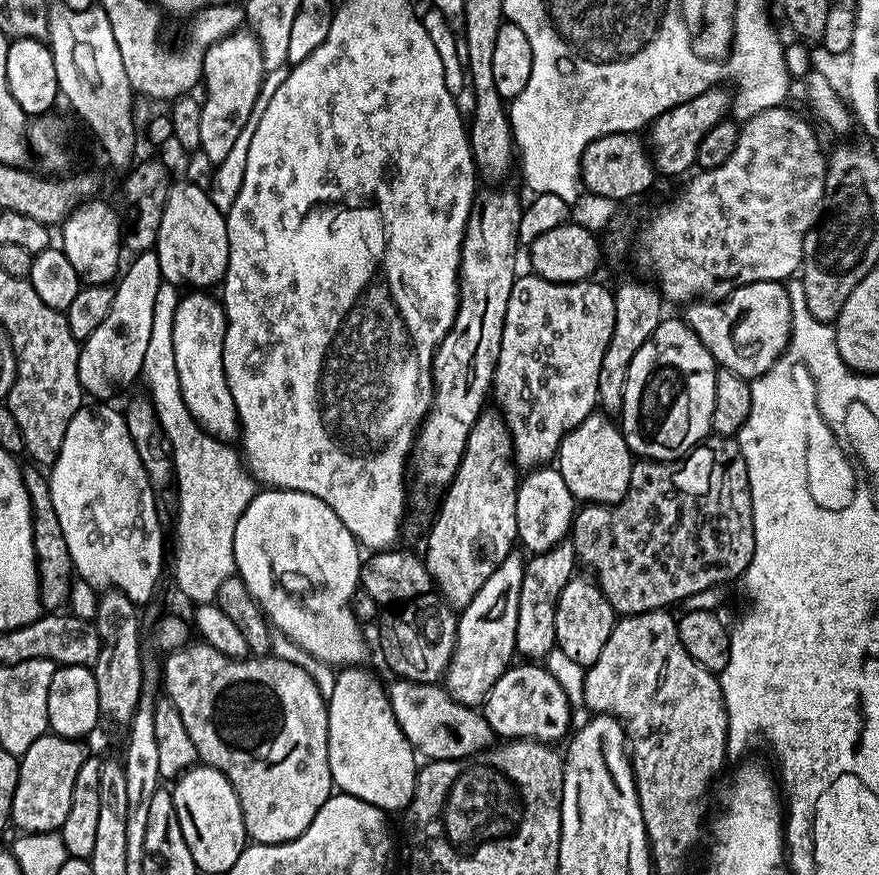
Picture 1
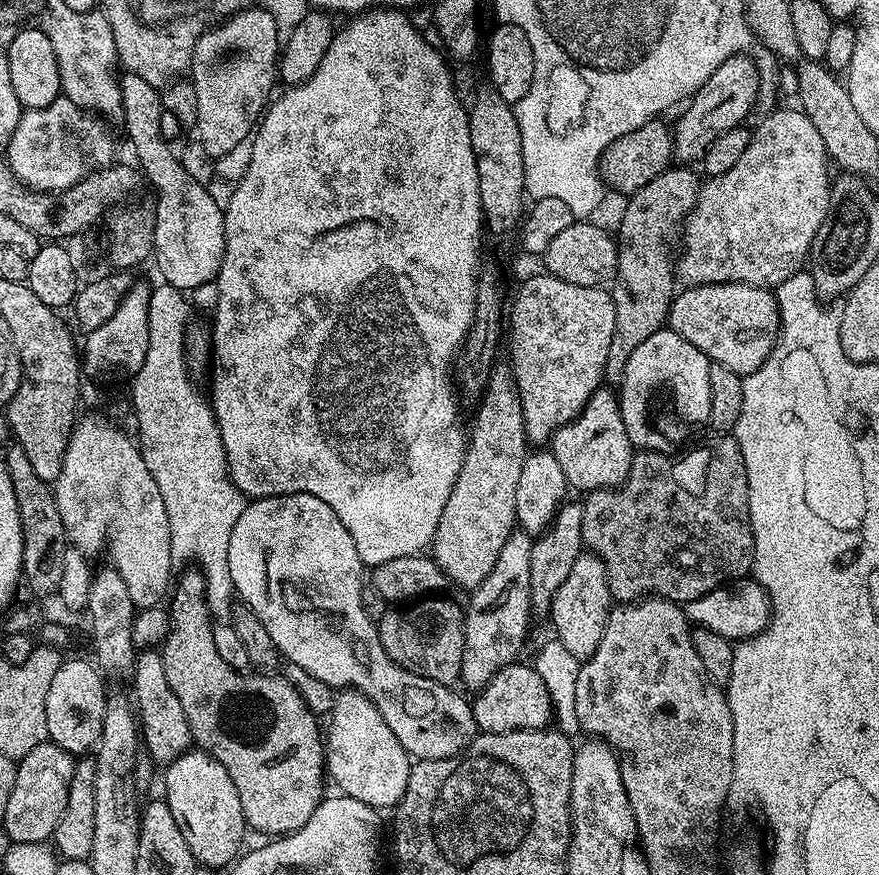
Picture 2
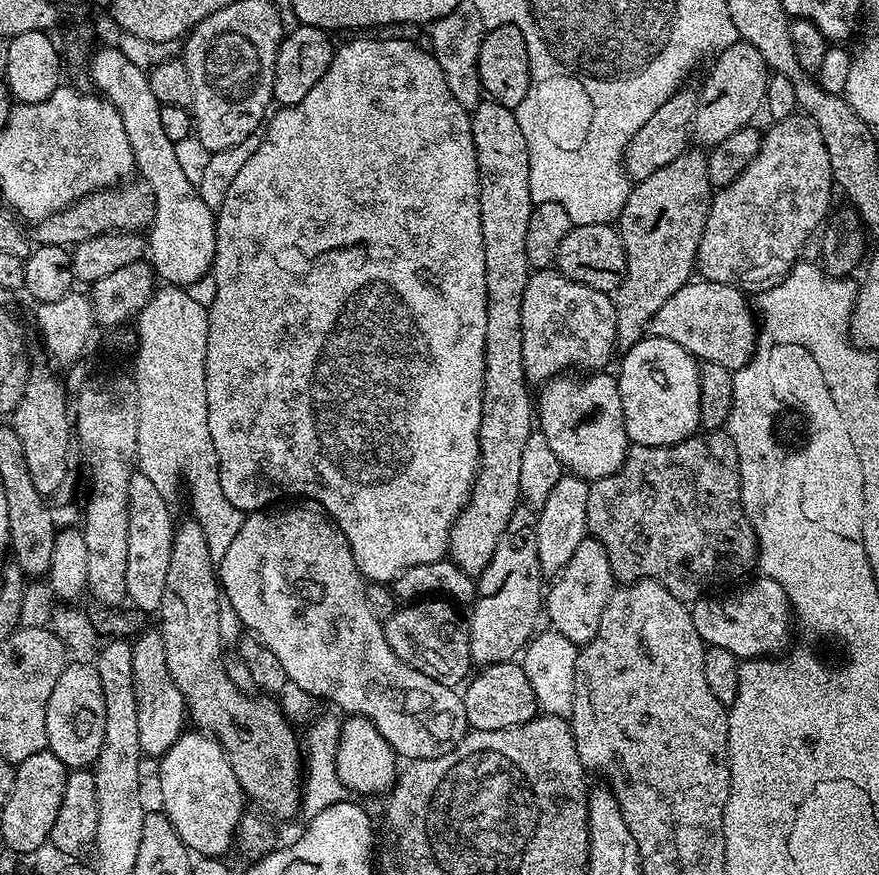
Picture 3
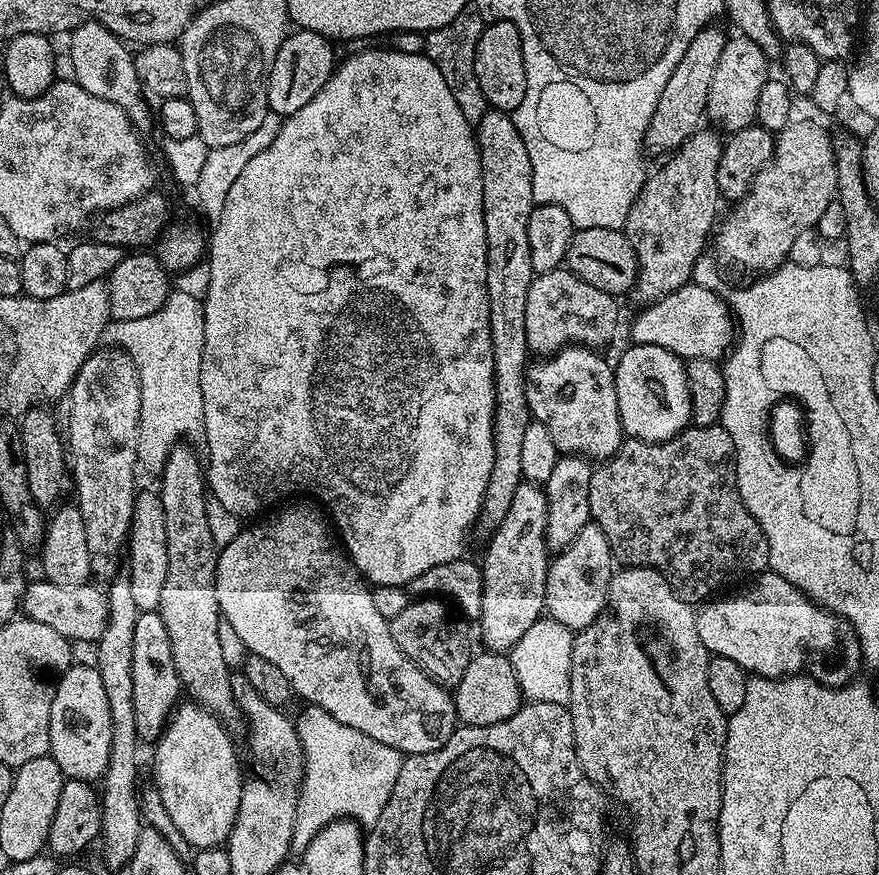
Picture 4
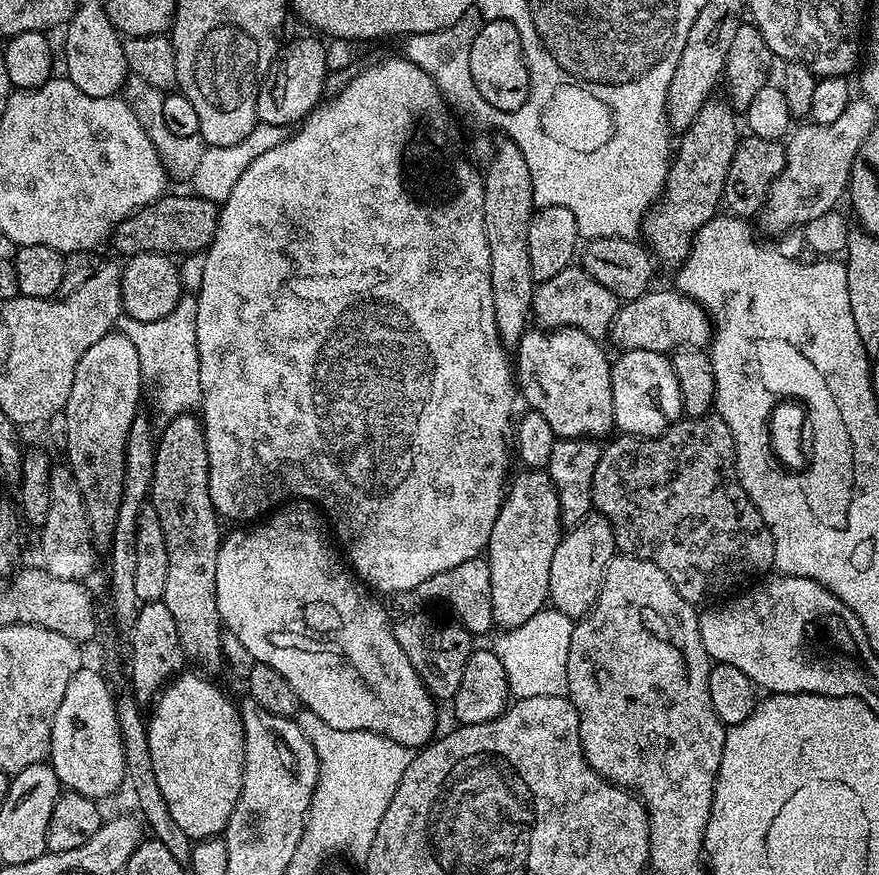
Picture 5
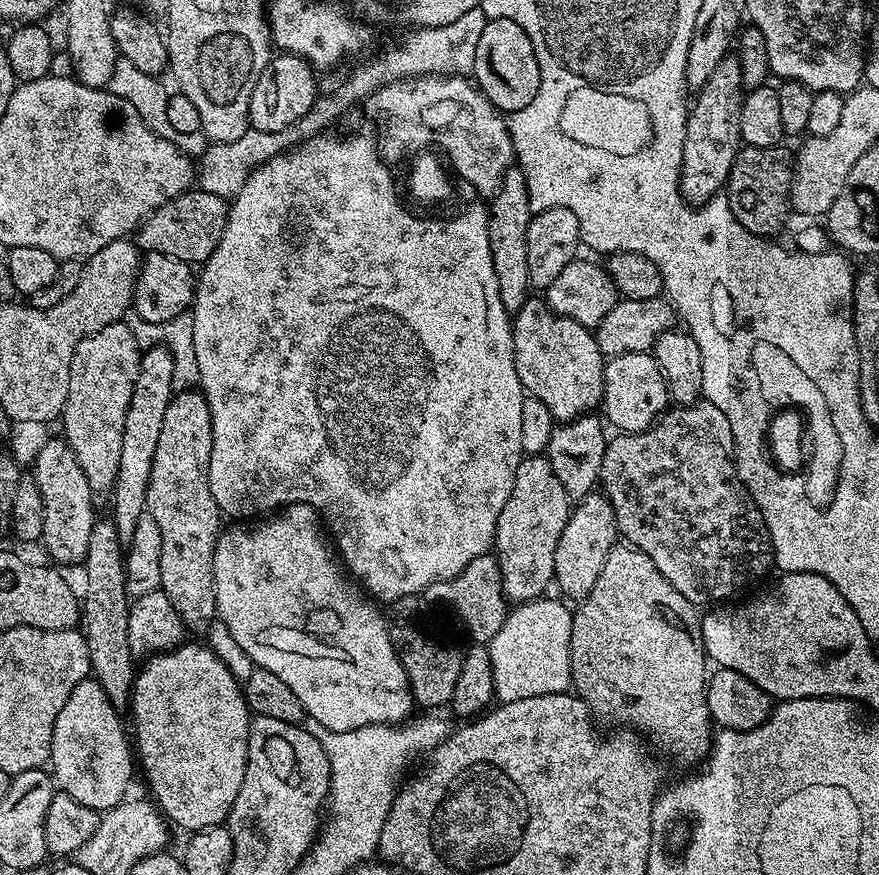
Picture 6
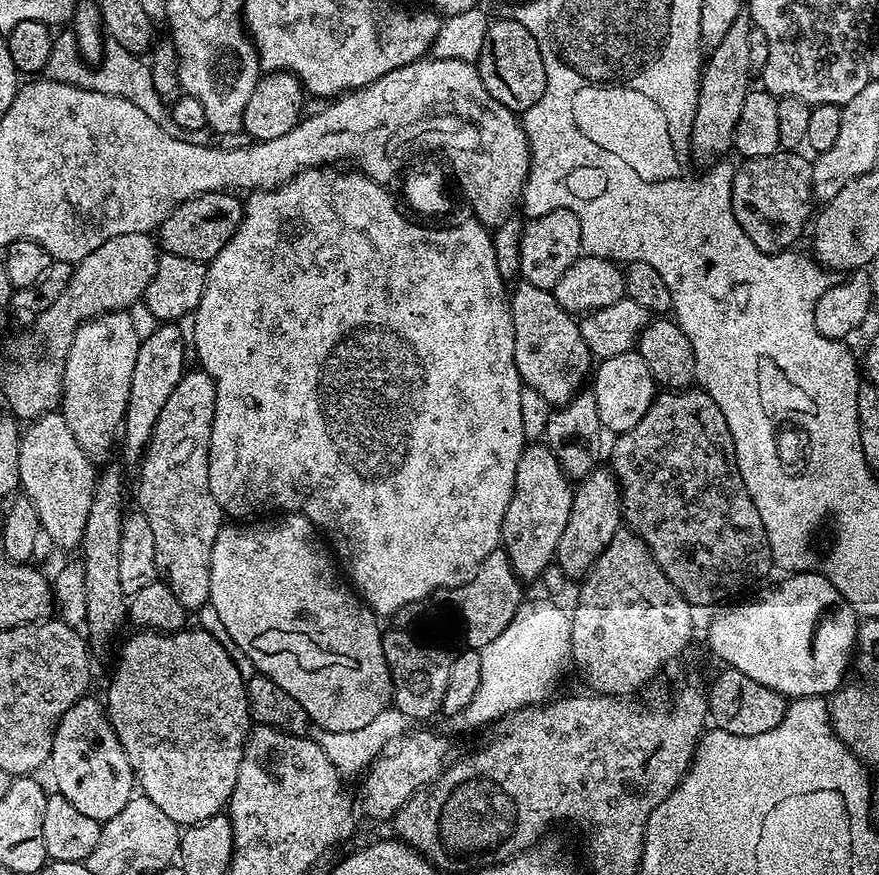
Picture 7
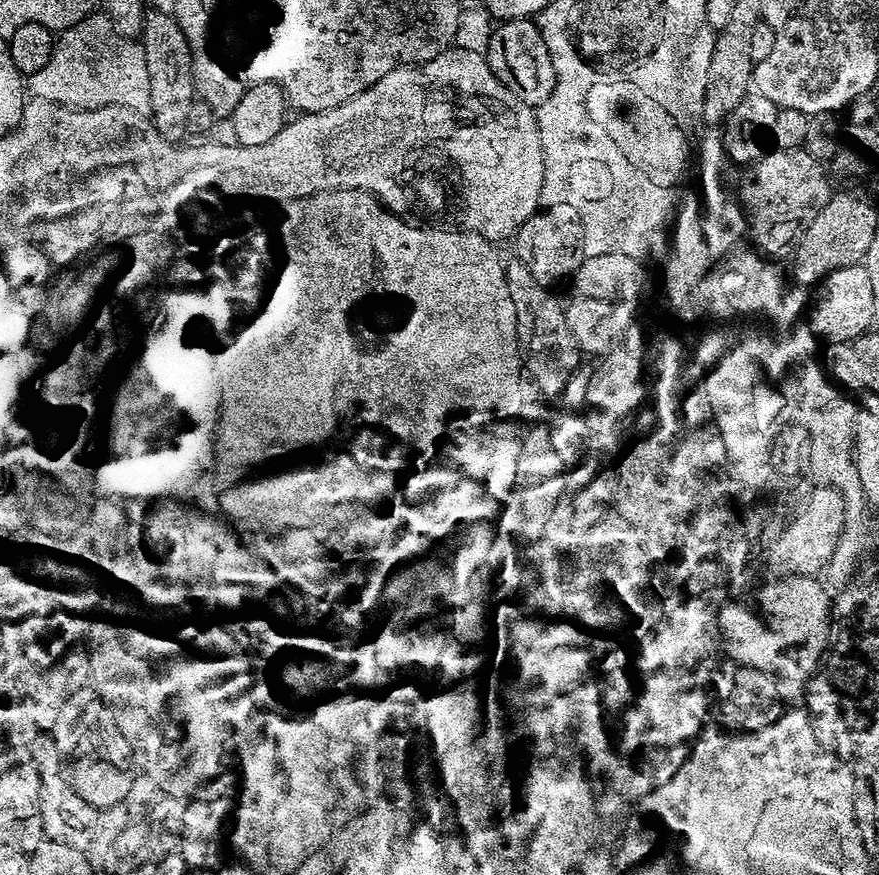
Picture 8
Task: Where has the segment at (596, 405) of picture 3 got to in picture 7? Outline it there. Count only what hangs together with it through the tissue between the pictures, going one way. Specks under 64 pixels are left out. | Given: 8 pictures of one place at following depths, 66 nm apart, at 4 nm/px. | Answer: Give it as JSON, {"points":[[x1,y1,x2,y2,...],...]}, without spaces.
{"points":[[523,282,516,286,511,289,510,303,514,322,514,362,520,379,527,387,538,390,548,404,569,404,585,387,594,368,594,357,586,342,582,342,577,317,558,306,549,289]]}

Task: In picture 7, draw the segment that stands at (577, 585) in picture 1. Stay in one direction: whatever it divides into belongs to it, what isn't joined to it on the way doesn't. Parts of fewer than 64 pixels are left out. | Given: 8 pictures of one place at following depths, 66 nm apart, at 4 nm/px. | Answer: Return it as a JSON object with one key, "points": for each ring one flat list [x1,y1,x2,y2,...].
{"points":[[597,466,589,476,575,485,570,518,566,518,566,530,562,530,562,538,558,538,555,567,560,567,568,576,587,576,602,550,606,550,610,538,614,538,614,534,621,531,621,528,620,485,607,467]]}

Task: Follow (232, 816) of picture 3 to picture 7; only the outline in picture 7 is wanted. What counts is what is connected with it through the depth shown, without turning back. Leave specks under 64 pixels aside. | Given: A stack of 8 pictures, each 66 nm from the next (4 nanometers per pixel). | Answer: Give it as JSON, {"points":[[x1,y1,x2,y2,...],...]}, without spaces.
{"points":[[151,630,137,631,135,633,137,636,132,636,125,642,124,649,121,650,120,657,116,660,112,681,108,684,108,700,106,699,108,720,112,723,118,742,130,762,133,777,138,781,139,791,146,798,150,798,150,802,154,802,154,806,158,806,158,810,162,810,162,814,166,814,166,818,170,818,175,824,181,826,201,824,204,820,221,815,227,809,228,799,232,796,234,786,238,782,238,766,242,762,244,744,248,741,250,731,245,673,240,673,240,668,232,661,231,654,210,633,188,631,181,630,167,634]]}

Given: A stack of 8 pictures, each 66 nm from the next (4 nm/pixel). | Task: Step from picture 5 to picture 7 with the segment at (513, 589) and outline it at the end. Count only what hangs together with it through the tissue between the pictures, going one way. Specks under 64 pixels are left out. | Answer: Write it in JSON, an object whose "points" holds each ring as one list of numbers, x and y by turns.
{"points":[[543,442,529,443,522,450,514,486,510,506,506,506,506,514,502,518,500,543,517,576,521,581,528,582,538,579,547,570,548,564,550,568,553,563,558,538,562,538,566,518,570,518,574,488,562,466,558,466,558,458,554,458]]}

